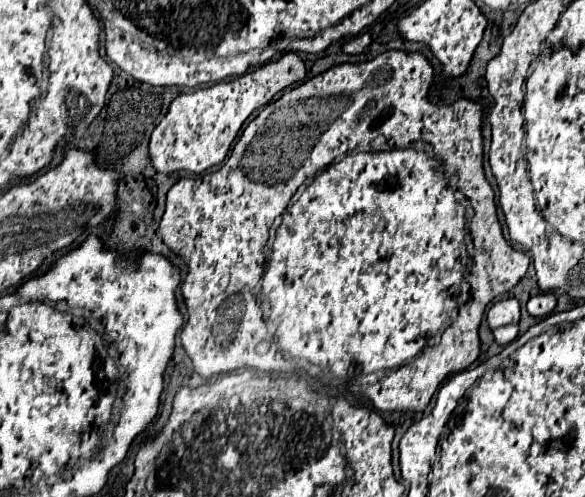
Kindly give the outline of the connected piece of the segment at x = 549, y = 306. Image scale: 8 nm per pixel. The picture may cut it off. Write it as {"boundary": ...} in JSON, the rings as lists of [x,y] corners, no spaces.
{"boundary":[[[540,293],[530,297],[526,309],[532,317],[546,317],[552,313],[552,309],[556,307],[556,297],[552,293]]]}

